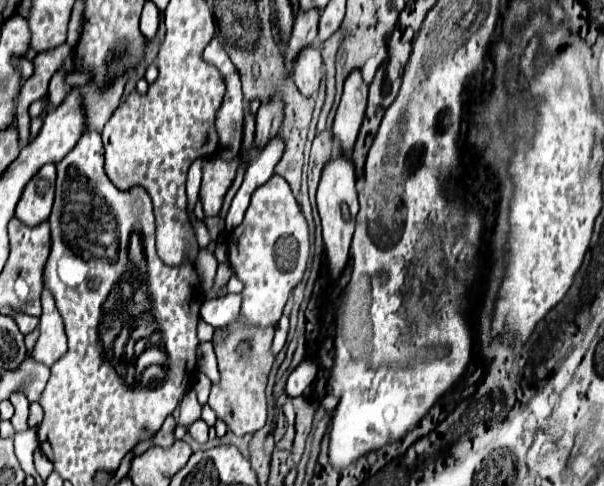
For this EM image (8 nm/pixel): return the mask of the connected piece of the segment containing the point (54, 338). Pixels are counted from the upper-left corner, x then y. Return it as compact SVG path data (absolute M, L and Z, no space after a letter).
M47 286L43 288L41 294L41 306L43 306L41 324L39 324L41 336L31 356L41 364L51 366L67 352L67 336L65 336L63 320L59 316L59 310L55 308L55 300L51 300L51 292L47 292Z

